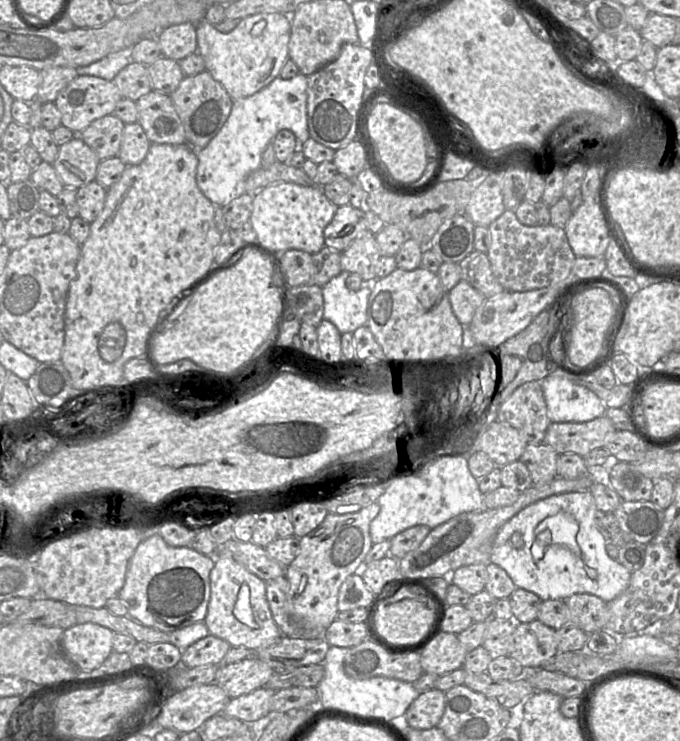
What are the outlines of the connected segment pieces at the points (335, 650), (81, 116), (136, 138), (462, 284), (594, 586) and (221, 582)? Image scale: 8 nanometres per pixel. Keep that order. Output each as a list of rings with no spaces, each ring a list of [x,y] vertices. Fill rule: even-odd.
[[[329,647],[322,663],[324,676],[317,686],[318,704],[402,723],[408,707],[420,694],[414,684],[383,676],[367,679],[355,679],[348,676],[344,671],[344,659],[347,655],[347,650],[348,648],[343,647]]]
[[[78,75],[54,101],[62,125],[80,134],[94,120],[111,115],[122,99],[113,81],[93,75]]]
[[[138,122],[127,123],[122,132],[118,156],[126,166],[139,165],[146,157],[151,144]]]
[[[461,280],[449,291],[449,301],[454,315],[462,325],[469,325],[476,310],[487,298],[470,283]]]
[[[590,490],[556,494],[532,503],[498,530],[489,562],[502,568],[516,588],[530,591],[542,601],[566,600],[575,594],[591,594],[608,603],[626,590],[632,573],[608,556],[605,531],[594,522],[596,511],[597,506]],[[516,532],[521,533],[524,539],[521,549],[514,548],[509,542]]]
[[[215,552],[215,565],[210,572],[210,600],[204,619],[209,634],[226,640],[231,647],[245,647],[255,652],[262,647],[275,643],[282,633],[273,620],[266,598],[266,583],[264,580],[247,570],[235,561],[229,552]]]

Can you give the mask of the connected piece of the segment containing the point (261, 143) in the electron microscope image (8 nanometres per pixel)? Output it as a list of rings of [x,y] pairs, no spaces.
[[[300,72],[290,79],[278,76],[255,94],[233,100],[231,112],[220,131],[204,148],[197,149],[196,182],[199,189],[214,205],[220,207],[246,193],[247,177],[261,167],[261,158],[266,146],[283,129],[295,135],[298,145],[310,138],[307,125],[307,76]]]

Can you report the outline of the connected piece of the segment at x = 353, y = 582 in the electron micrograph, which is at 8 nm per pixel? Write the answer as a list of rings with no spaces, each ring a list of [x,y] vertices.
[[[360,572],[348,576],[342,583],[338,593],[337,608],[339,612],[348,611],[359,607],[367,608],[376,593],[366,586]]]

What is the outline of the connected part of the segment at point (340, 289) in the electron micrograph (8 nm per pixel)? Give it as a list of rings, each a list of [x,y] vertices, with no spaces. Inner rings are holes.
[[[341,272],[322,287],[323,319],[333,323],[341,334],[353,333],[367,324],[368,299],[372,284],[364,284],[358,291],[346,287],[350,273]]]

